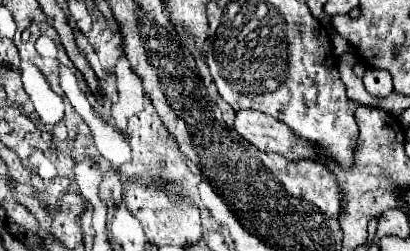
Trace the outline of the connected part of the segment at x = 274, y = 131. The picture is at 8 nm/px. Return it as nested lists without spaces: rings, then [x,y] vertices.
[[[238,110],[234,130],[262,152],[284,154],[290,160],[316,160],[314,146],[306,140],[294,140],[290,128],[254,110]]]

